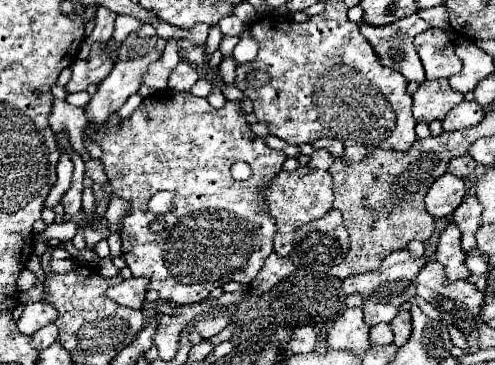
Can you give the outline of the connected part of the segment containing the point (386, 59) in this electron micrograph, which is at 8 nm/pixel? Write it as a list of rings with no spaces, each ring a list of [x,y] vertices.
[[[417,13],[399,19],[389,25],[367,25],[359,23],[361,33],[373,45],[375,53],[383,61],[383,65],[403,73],[407,81],[425,81],[425,71],[419,61],[419,55],[413,49],[413,39],[417,33],[429,29],[429,23],[423,21]]]

